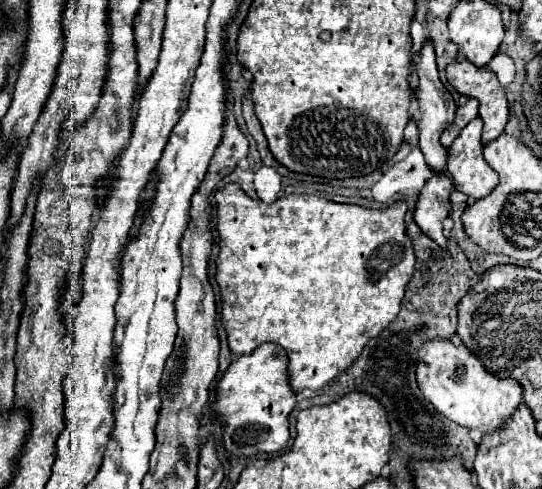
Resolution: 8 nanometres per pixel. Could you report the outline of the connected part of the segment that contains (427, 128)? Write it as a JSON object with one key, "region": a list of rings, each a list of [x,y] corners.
{"region":[[[431,40],[425,42],[423,50],[419,52],[419,66],[417,66],[417,76],[419,76],[419,86],[417,86],[417,98],[419,98],[419,108],[423,112],[421,120],[419,120],[419,148],[427,160],[427,164],[431,166],[431,170],[435,174],[445,174],[445,166],[447,166],[447,148],[439,142],[443,130],[455,120],[455,100],[451,96],[451,92],[443,86],[443,82],[439,80],[437,74],[437,64],[435,64],[435,50],[431,46]]]}

